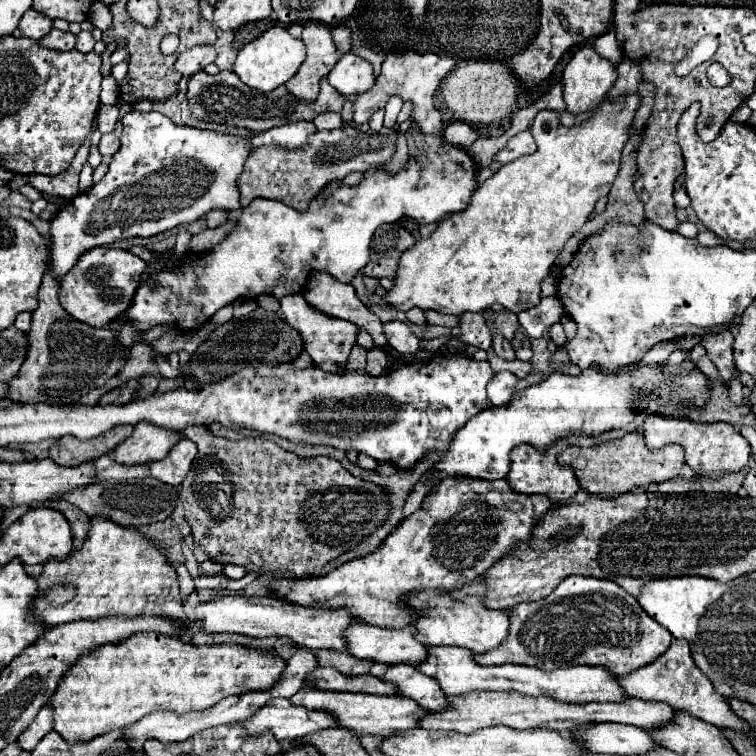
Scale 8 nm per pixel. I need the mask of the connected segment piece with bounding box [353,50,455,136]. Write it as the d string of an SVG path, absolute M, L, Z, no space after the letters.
M389 52L385 62L383 62L383 70L377 78L377 84L353 98L353 120L357 124L367 124L369 118L373 116L373 112L381 106L387 104L387 100L391 96L399 96L403 102L413 102L413 110L411 110L411 120L427 134L441 134L443 132L443 120L441 120L441 112L437 108L433 108L433 96L437 86L441 84L441 80L453 70L455 60L453 58L441 58L435 54L417 54L417 52Z

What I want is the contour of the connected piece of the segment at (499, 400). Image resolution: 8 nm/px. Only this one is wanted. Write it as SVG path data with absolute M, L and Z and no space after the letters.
M499 372L493 376L493 380L487 384L487 396L491 404L505 404L513 390L515 390L517 378L511 372Z

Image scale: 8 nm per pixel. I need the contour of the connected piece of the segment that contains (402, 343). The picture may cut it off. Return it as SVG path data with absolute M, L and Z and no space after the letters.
M399 320L385 322L383 332L385 332L387 344L395 348L399 354L415 354L419 350L419 338L405 322L399 322Z

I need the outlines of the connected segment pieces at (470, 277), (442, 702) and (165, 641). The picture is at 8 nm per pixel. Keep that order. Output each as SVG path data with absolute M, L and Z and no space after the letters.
M639 92L625 94L623 100L615 102L605 100L589 120L571 128L559 122L555 110L541 110L531 124L537 142L535 154L503 164L475 190L467 210L447 216L429 238L417 240L413 248L403 252L393 288L383 296L383 302L401 312L421 308L455 316L465 312L483 312L491 304L501 304L513 314L537 306L541 300L541 280L549 274L549 268L563 244L589 220L595 202L611 190L619 172L621 150L629 138L639 106Z
M389 666L381 680L395 684L397 696L411 696L411 700L421 704L421 708L425 708L427 712L439 712L447 706L445 694L441 692L439 684L433 678L423 676L415 666Z
M135 632L127 640L103 644L87 652L65 672L61 688L49 700L53 708L53 730L65 742L75 744L121 730L151 712L203 712L227 696L267 690L279 680L283 668L285 660L267 650L233 644L195 646L181 642L177 636Z

